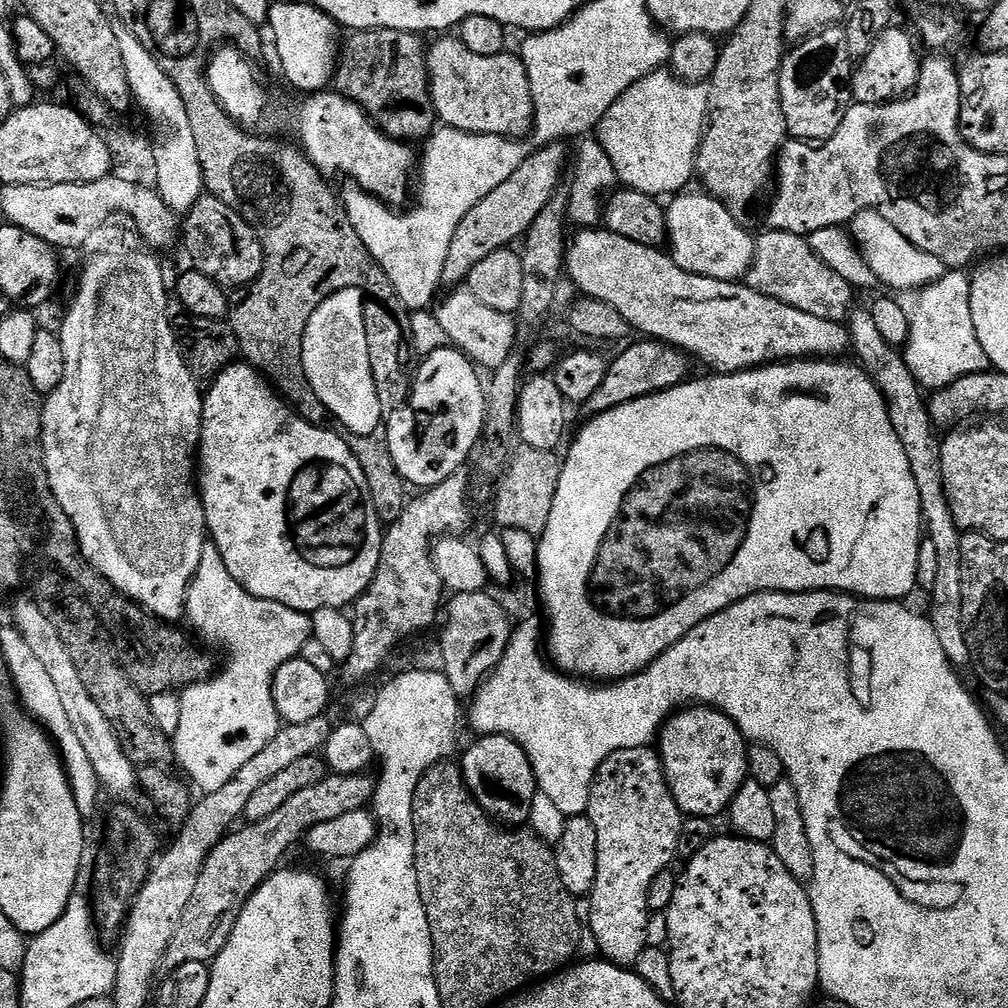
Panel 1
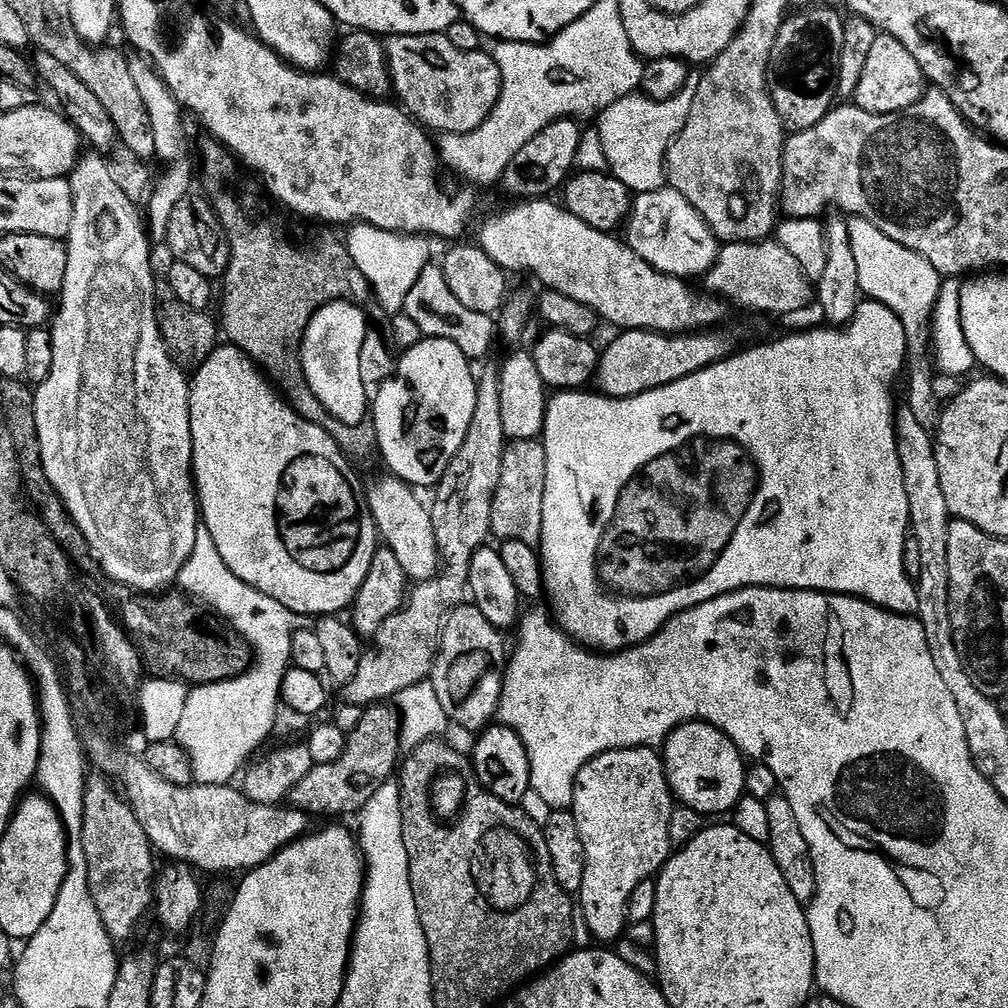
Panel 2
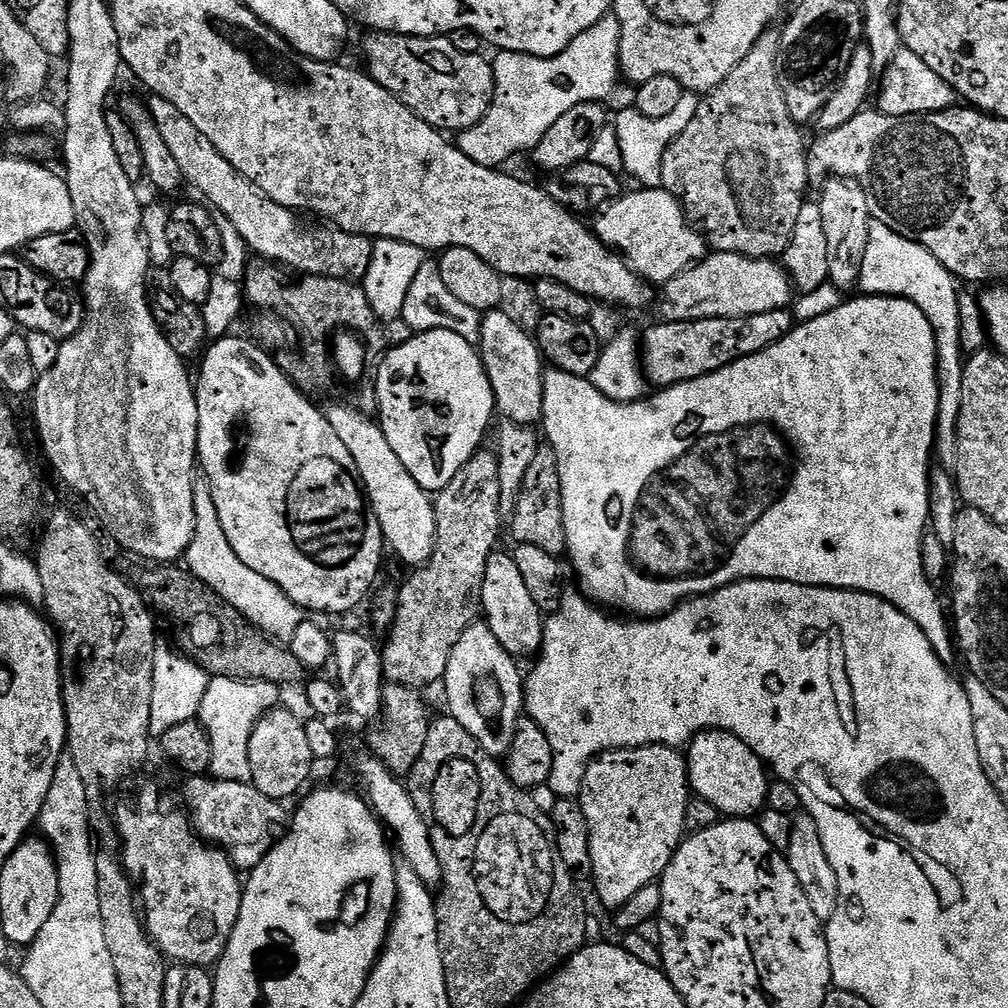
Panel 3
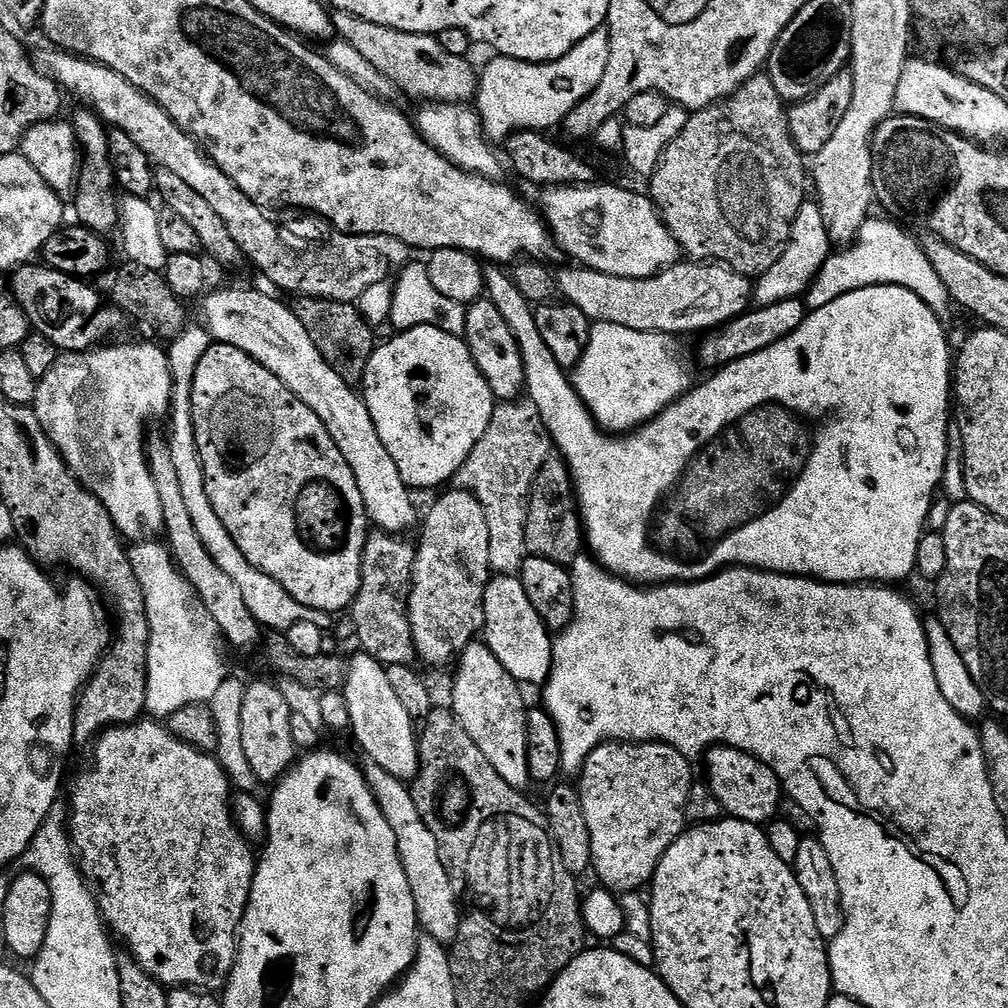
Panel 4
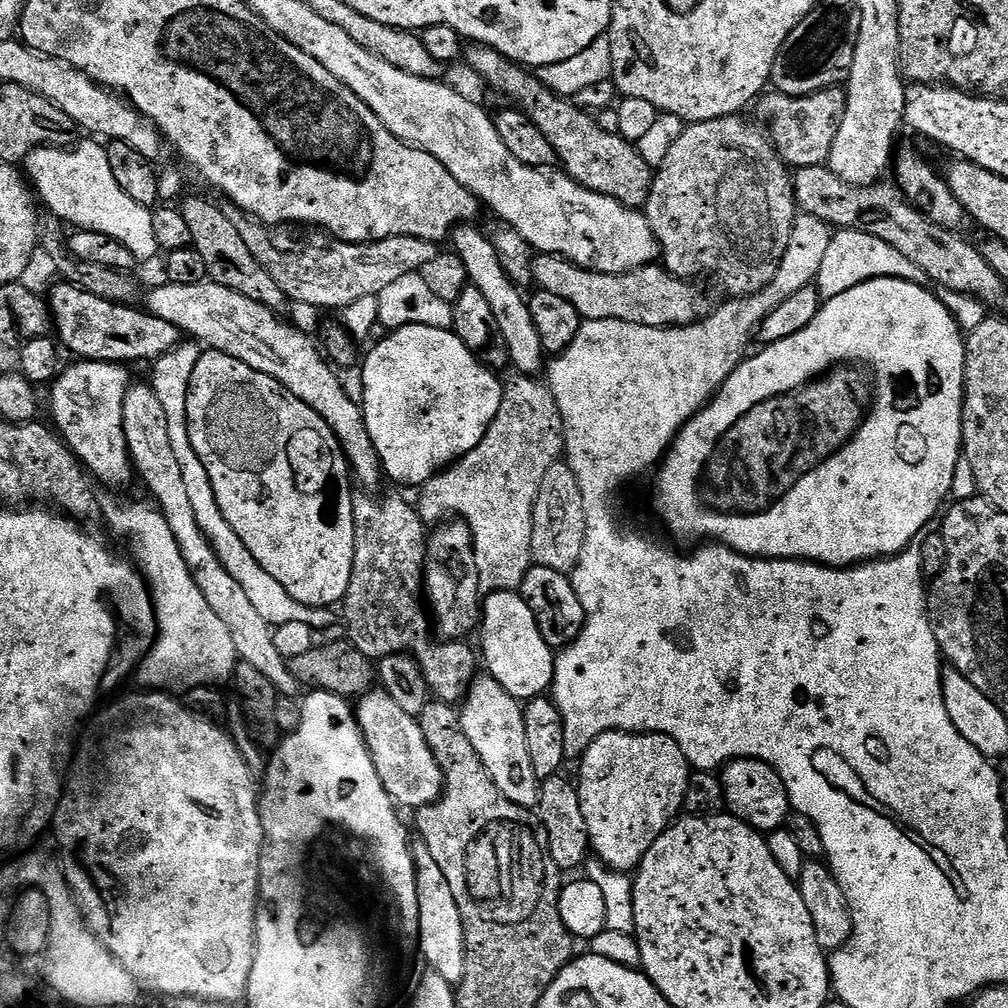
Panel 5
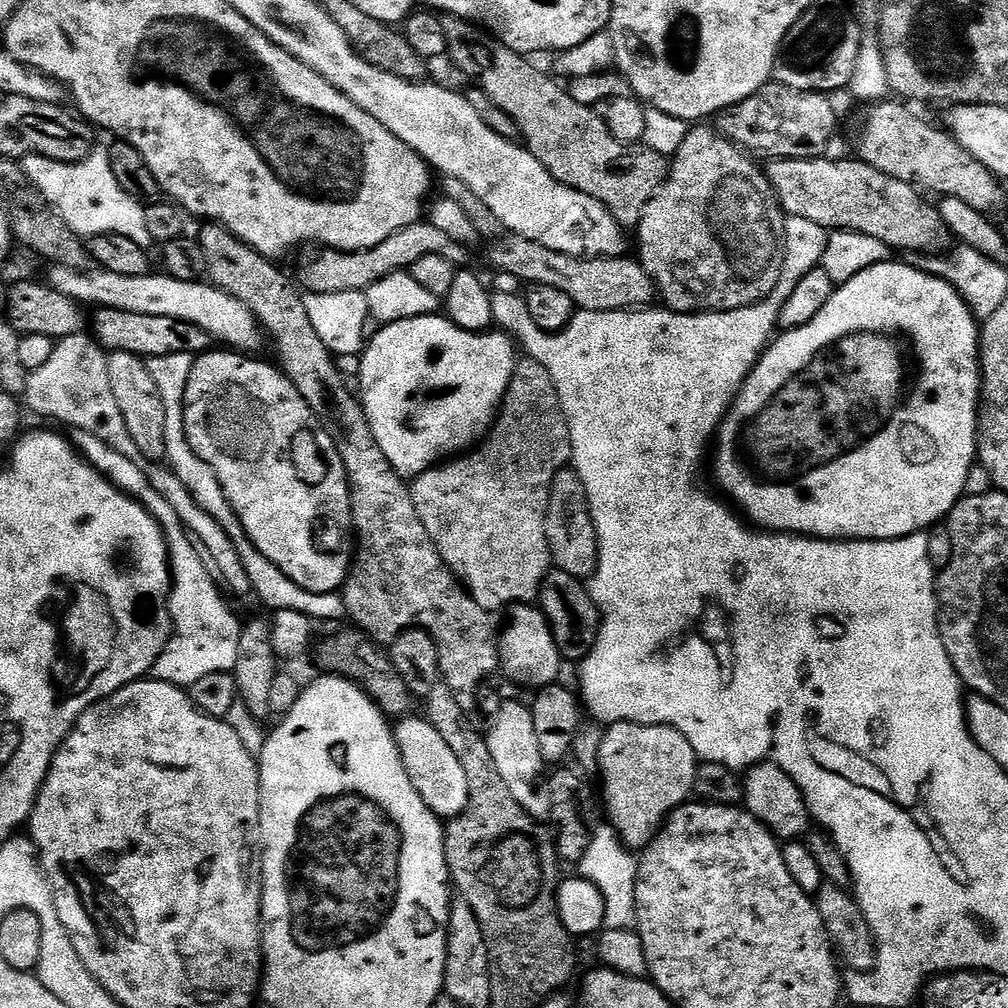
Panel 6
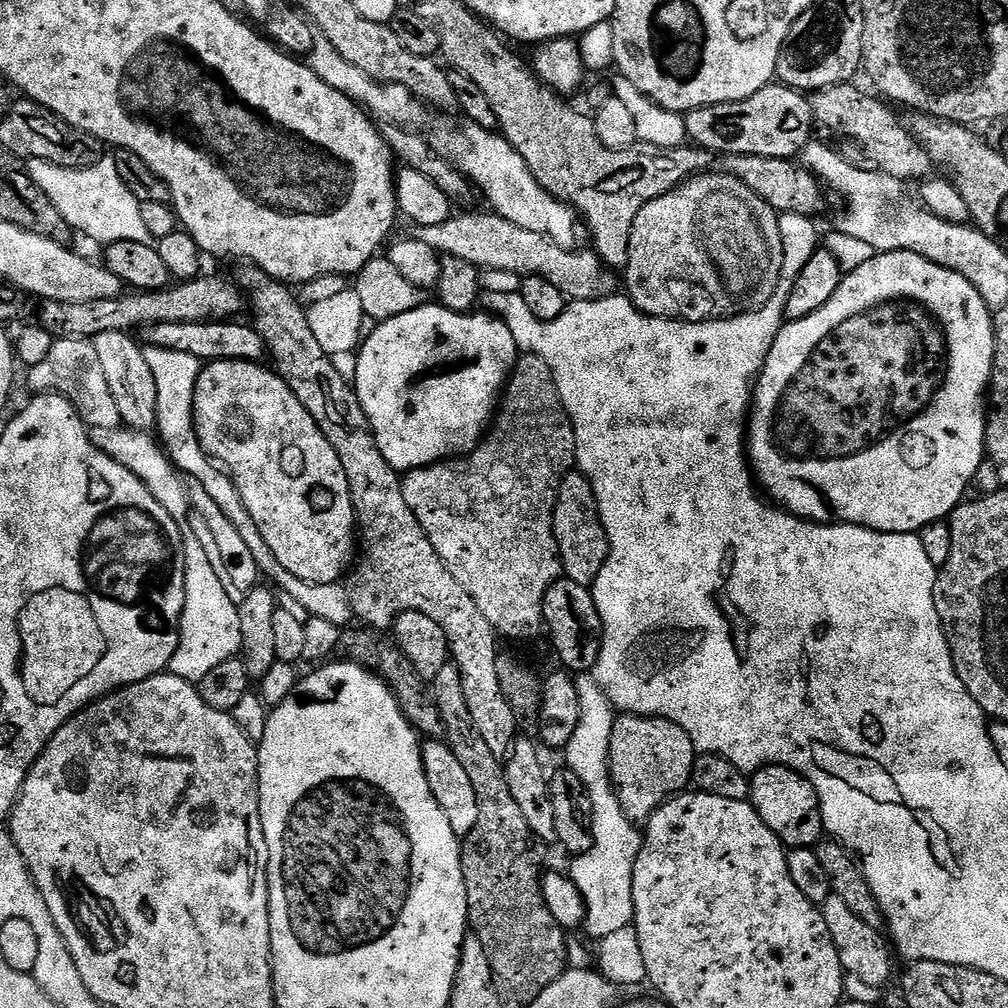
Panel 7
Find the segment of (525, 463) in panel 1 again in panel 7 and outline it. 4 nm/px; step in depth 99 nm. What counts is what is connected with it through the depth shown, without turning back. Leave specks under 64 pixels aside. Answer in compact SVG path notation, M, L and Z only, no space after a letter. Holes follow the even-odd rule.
M579 470L567 472L560 483L554 506L554 538L558 542L563 575L578 582L578 586L591 586L598 574L602 574L602 566L606 566L608 535L602 526L592 484Z

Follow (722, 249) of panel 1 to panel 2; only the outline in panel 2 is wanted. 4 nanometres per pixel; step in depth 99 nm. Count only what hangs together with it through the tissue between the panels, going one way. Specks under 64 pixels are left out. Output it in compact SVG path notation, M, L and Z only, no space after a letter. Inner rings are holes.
M672 186L662 187L656 192L641 192L635 197L633 213L626 228L627 232L626 242L630 247L667 276L703 277L711 268L715 267L722 251L721 241L711 225L705 221L704 215Z

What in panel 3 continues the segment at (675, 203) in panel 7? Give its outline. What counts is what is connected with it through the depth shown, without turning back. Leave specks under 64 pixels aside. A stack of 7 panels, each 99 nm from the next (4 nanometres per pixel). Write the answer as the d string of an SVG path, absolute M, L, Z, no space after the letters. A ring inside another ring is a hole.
M769 30L730 70L730 74L713 92L701 99L690 126L672 140L662 162L662 187L677 197L684 206L684 215L702 233L707 247L718 252L742 254L749 258L770 260L783 257L794 238L798 214L806 202L804 191L810 187L808 148L801 125L790 118L782 86L778 86L778 50L780 32Z

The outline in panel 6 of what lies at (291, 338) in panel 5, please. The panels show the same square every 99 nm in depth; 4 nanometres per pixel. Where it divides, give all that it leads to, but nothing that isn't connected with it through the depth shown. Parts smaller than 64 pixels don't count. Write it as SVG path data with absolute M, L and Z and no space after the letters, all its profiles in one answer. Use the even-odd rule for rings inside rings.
M52 266L48 270L47 283L58 290L58 294L66 294L66 298L81 306L92 304L96 308L126 310L130 314L150 314L154 318L178 318L206 330L213 341L220 343L221 340L224 343L221 345L241 354L259 353L256 351L266 344L266 333L252 311L238 298L211 283L178 282L178 278L167 274L130 278L127 274L110 274L103 270L75 272L66 270L66 266Z

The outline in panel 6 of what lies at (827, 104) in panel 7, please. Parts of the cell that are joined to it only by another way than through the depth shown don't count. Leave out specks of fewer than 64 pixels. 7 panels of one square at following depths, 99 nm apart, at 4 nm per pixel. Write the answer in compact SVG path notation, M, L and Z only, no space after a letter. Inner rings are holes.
M892 98L869 107L872 109L860 132L859 159L882 174L890 174L890 178L898 178L898 182L915 184L925 193L937 192L940 198L959 198L966 202L966 206L974 206L974 210L996 214L992 212L1004 204L1005 185L989 168L982 166L974 154L963 148L951 132L943 127L935 128L930 121L915 116L907 107L911 108Z

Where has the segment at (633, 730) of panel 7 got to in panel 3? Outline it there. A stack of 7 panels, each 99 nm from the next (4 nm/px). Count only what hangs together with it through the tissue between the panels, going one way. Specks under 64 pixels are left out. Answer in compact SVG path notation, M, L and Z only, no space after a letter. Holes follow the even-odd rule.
M665 744L601 752L588 763L578 799L586 814L590 834L591 879L596 880L596 892L601 902L611 910L617 910L644 887L659 881L672 861L672 855L685 839L686 806L690 799L688 761L677 749L668 748Z

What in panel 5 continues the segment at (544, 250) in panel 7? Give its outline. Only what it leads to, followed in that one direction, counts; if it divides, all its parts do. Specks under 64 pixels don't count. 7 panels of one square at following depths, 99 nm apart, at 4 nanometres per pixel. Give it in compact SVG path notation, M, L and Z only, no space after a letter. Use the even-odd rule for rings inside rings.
M235 206L227 209L230 222L238 230L242 242L250 249L250 254L270 270L270 278L278 282L289 301L309 304L312 308L337 308L343 310L358 298L379 297L390 282L406 278L406 274L419 272L430 258L434 258L438 248L431 240L417 236L388 236L385 240L369 240L367 244L345 244L343 240L333 239L324 248L304 248L301 252L294 249L279 248L272 241L267 227L259 220ZM540 254L535 257L532 273L535 283L543 291L558 294L566 298L566 302L574 302L584 320L621 320L670 328L674 324L693 324L695 320L703 320L710 311L710 303L695 288L695 283L680 279L659 263L620 274L604 274L580 268L565 256Z

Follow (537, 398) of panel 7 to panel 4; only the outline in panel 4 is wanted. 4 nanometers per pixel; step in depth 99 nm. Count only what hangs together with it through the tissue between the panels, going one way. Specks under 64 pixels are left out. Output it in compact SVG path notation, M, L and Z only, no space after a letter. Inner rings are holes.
M527 398L505 400L493 407L486 434L478 438L478 446L470 450L466 462L456 471L455 487L472 492L484 507L490 530L489 566L493 573L516 574L524 565L528 552L528 498L532 495L538 470L542 470L542 462L546 462L553 452L552 435L535 404Z

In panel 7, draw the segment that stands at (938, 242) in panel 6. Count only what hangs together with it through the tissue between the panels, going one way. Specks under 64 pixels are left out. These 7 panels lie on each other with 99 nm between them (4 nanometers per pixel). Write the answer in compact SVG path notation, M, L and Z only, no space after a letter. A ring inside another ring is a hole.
M724 156L722 162L724 162L723 171L746 182L746 186L750 186L754 194L758 194L758 198L765 200L778 214L789 212L816 218L824 208L825 185L821 183L815 172L809 172L799 163L761 156Z

